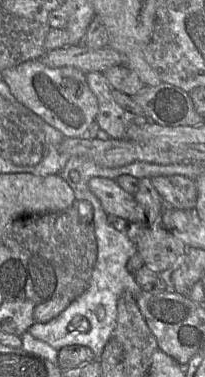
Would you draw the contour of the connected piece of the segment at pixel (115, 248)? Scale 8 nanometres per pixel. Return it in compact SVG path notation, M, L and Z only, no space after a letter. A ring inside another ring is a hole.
M73 156L68 160L60 174L72 189L75 200L86 201L92 206L97 241L97 258L89 288L56 318L47 323L34 323L27 330L34 338L44 341L58 351L70 345L87 346L94 352L95 358L98 360L105 345L113 337L117 325L117 302L119 297L124 292L129 292L136 298L143 291L134 276L127 270L127 262L138 252L135 242L127 234L118 231L108 223L107 213L88 185L93 177L105 177L115 180L118 176L125 174L125 168L130 166L132 166L132 163L122 167L107 168L88 158ZM72 171L79 173L79 182L71 180L70 174Z

